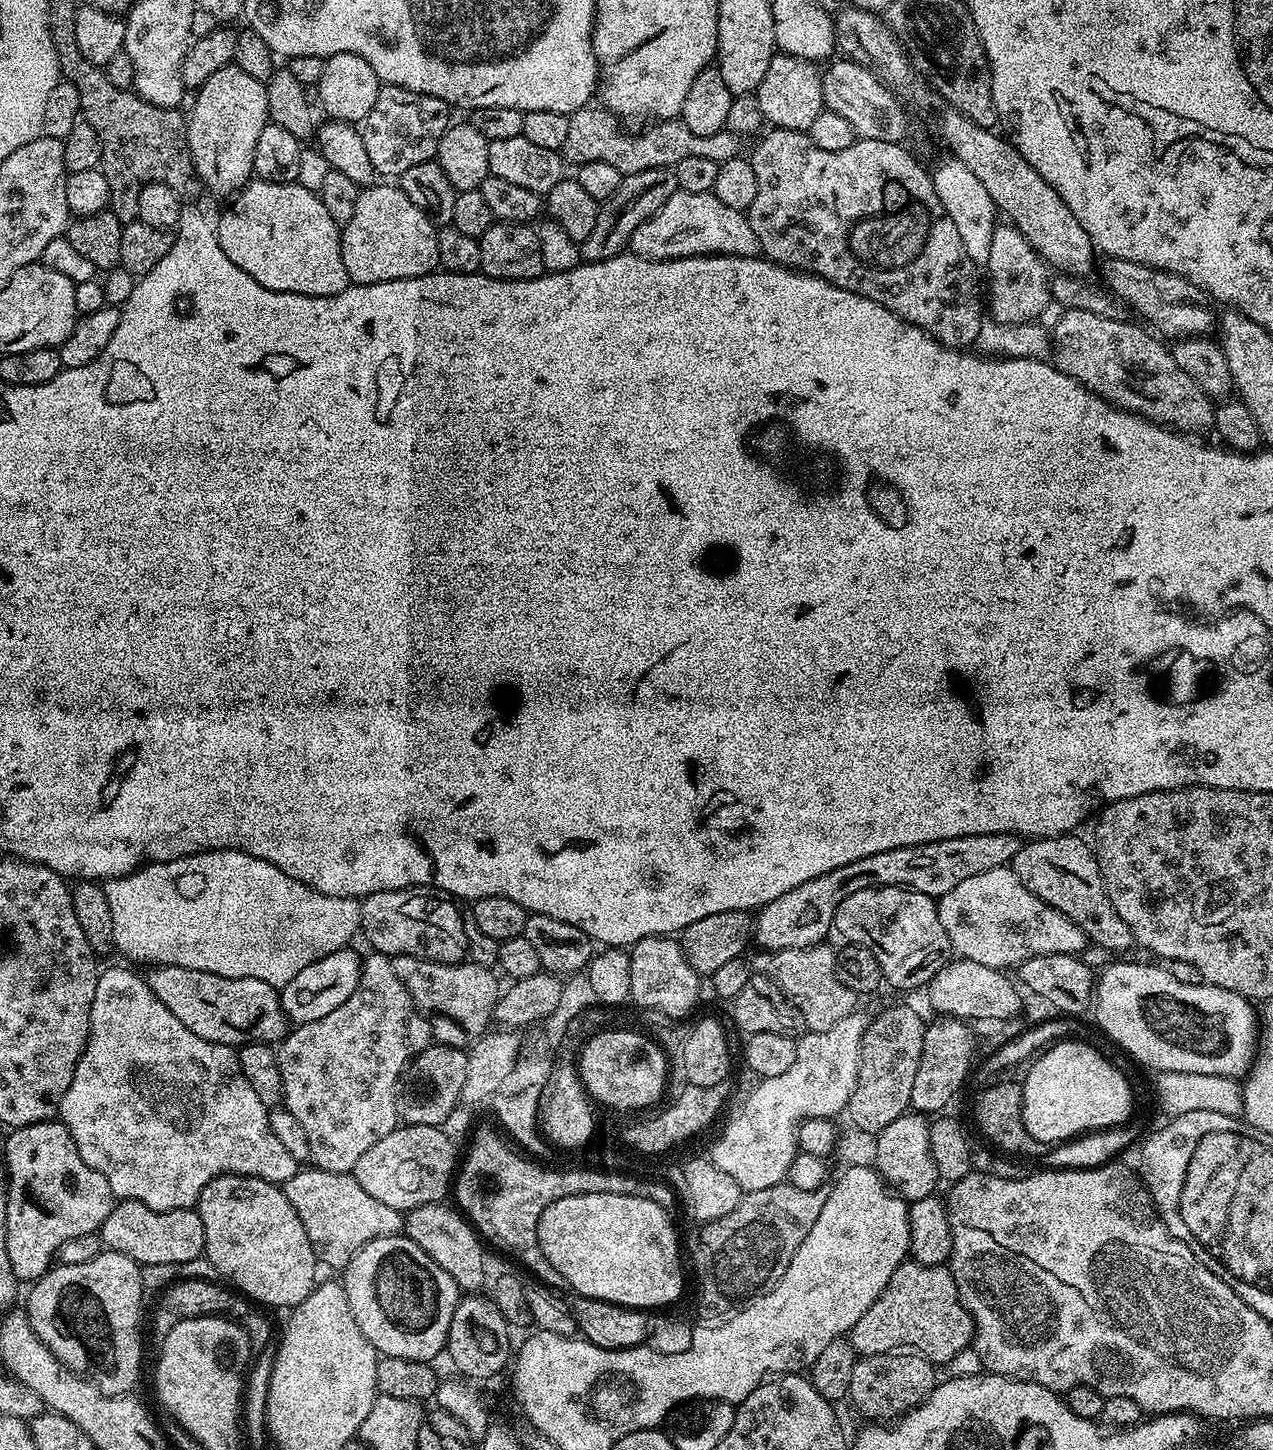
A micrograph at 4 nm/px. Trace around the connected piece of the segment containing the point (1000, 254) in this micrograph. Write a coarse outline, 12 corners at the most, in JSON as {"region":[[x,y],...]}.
{"region":[[1011,222],[990,238],[986,280],[999,324],[1036,320],[1049,265]]}

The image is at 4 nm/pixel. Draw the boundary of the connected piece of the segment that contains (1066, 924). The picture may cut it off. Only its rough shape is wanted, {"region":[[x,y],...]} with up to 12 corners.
{"region":[[1008,866],[936,910],[963,959],[1008,970],[1080,954],[1081,928]]}

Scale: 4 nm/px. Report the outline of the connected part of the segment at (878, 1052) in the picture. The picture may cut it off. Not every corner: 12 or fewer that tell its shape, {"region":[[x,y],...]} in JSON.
{"region":[[871,1017],[846,1109],[878,1134],[909,1111],[925,1017]]}

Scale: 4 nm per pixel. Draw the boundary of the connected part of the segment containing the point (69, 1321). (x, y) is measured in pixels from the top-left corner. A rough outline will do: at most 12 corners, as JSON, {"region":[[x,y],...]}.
{"region":[[100,1251],[28,1292],[34,1334],[107,1396],[140,1376],[141,1265]]}

